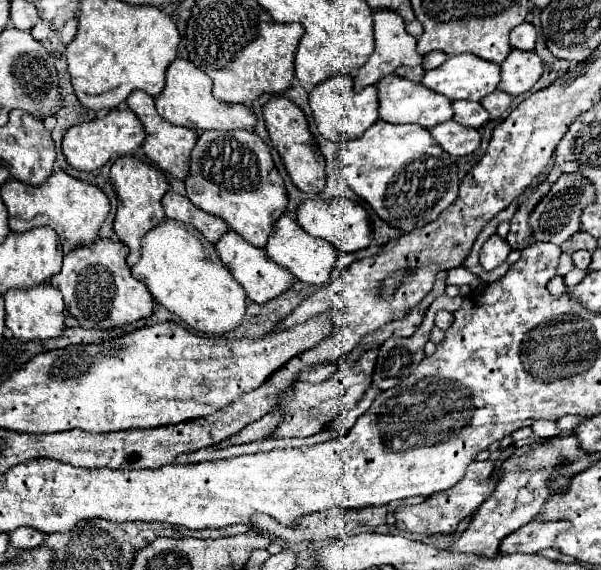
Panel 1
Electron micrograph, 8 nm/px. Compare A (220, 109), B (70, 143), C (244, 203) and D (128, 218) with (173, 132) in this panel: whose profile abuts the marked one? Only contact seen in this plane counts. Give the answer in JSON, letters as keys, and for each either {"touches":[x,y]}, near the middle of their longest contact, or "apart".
{"A":{"touches":[171,122]},"B":{"touches":[141,124]},"C":{"touches":[189,156]},"D":{"touches":[156,166]}}

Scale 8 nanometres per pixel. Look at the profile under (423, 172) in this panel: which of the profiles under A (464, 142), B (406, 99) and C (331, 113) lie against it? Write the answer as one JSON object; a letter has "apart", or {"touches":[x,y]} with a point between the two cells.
{"A":{"touches":[441,146]},"B":{"touches":[404,123]},"C":{"touches":[363,133]}}

